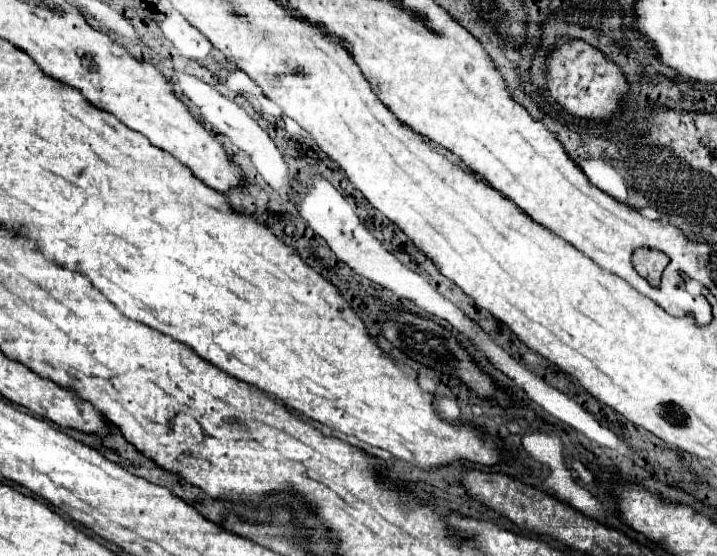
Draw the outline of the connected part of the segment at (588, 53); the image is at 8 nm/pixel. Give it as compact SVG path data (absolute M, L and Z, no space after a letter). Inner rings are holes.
M560 40L560 46L550 52L546 64L550 66L546 72L548 90L566 112L582 118L610 118L620 112L620 100L624 98L624 92L628 92L628 82L618 66L596 48L582 40Z

